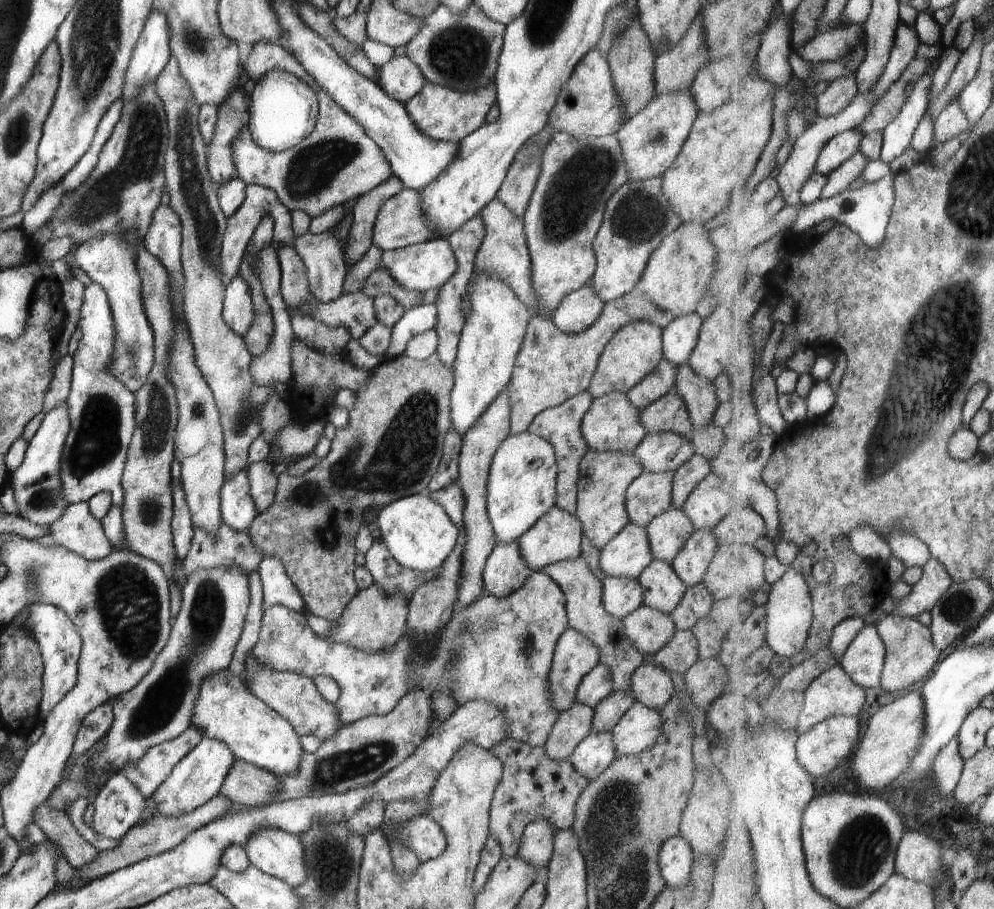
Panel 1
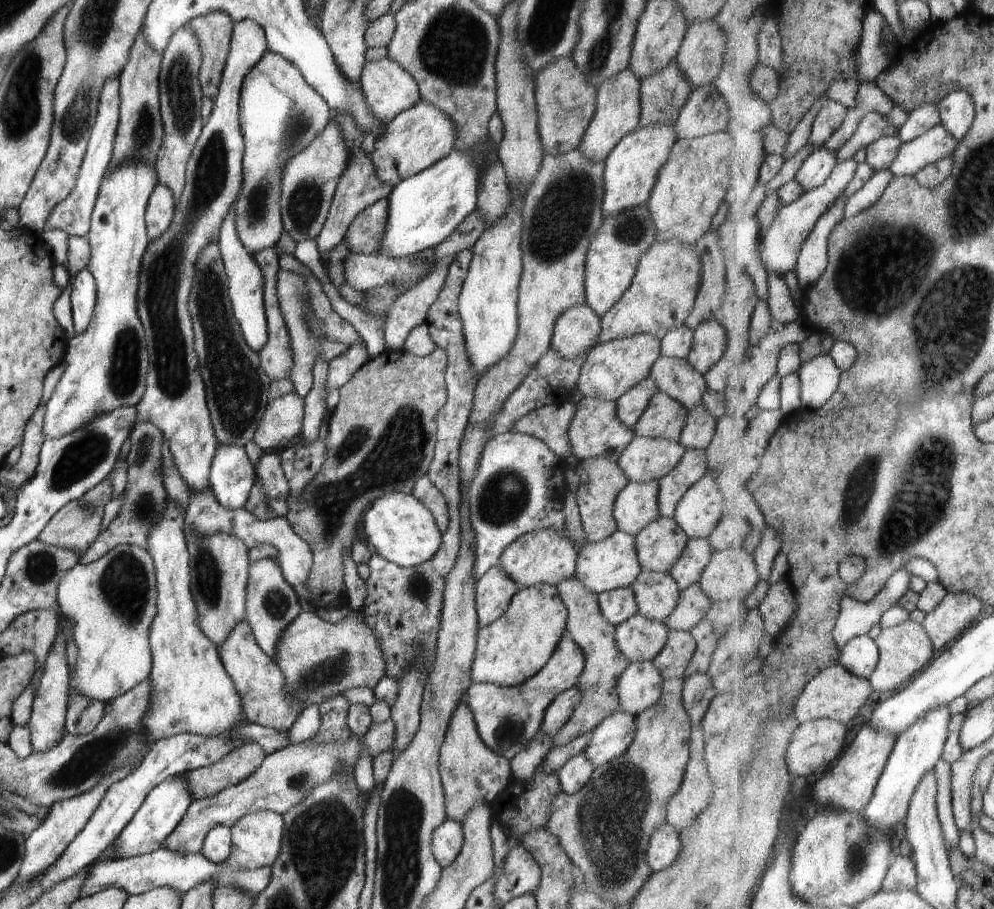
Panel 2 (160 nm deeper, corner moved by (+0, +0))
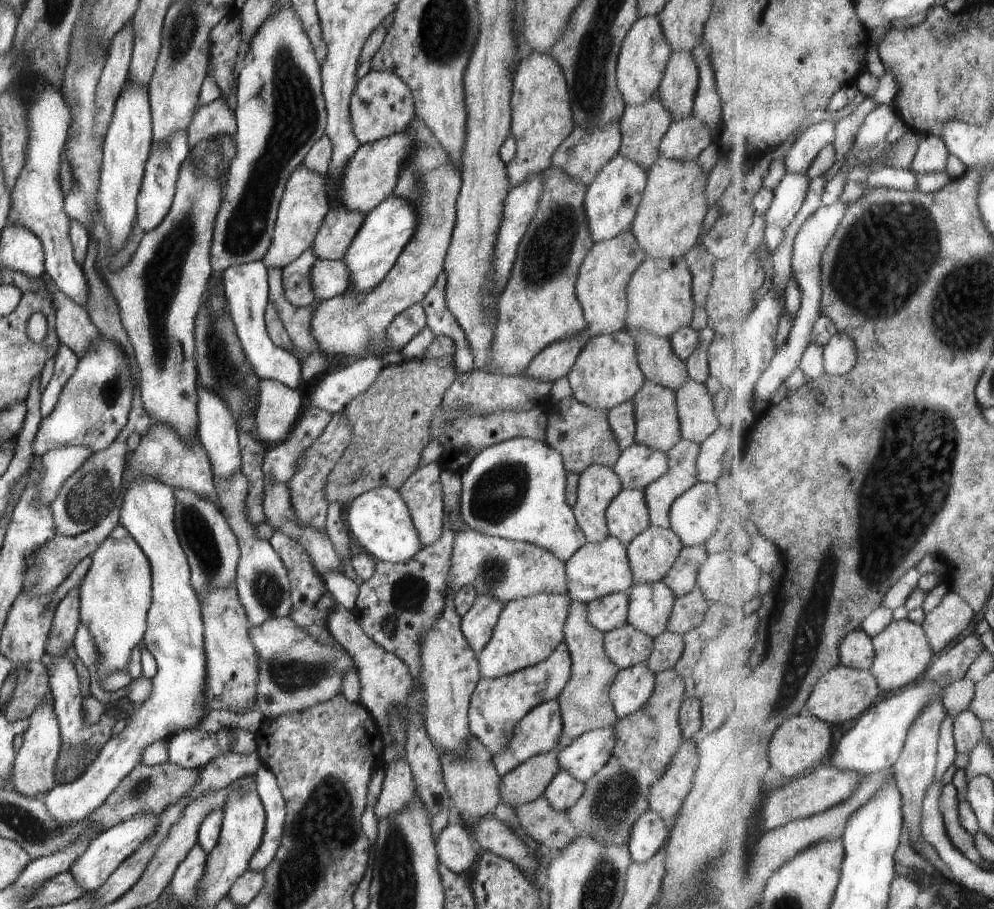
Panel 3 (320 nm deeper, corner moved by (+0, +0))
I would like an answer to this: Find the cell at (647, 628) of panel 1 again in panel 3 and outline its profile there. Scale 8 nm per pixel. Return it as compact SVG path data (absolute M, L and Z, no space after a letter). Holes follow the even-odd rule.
M626 623L604 635L603 647L607 657L619 668L642 664L650 656L653 638Z

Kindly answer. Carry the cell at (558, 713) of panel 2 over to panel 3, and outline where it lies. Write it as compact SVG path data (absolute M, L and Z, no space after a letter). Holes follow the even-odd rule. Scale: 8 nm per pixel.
M556 699L548 701L532 709L515 726L514 734L511 734L507 747L493 754L492 760L499 775L506 774L524 761L533 756L538 756L554 750L559 743L562 732L561 711Z

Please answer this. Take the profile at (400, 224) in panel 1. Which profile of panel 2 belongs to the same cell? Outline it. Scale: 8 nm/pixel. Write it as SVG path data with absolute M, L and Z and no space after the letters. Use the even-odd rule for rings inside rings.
M380 199L366 207L345 232L343 241L355 255L369 255L379 252L379 236L387 217L387 199Z

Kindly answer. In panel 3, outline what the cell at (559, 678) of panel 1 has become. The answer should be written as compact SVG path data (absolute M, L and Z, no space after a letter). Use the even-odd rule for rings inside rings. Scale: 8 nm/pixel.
M562 641L546 660L534 666L500 678L481 677L469 702L468 724L471 734L482 742L493 757L493 754L507 747L515 726L526 714L542 703L558 698L570 678L570 673L570 653L566 643Z

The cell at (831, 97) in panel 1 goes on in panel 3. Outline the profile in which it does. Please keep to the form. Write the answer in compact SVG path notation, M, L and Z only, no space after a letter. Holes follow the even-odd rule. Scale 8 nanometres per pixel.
M822 121L812 125L790 150L785 162L789 173L808 173L822 150L836 142L836 124Z

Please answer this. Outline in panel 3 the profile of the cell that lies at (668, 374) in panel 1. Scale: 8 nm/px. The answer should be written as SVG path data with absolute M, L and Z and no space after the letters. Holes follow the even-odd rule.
M633 400L623 402L608 412L608 422L622 452L635 442L635 414Z

